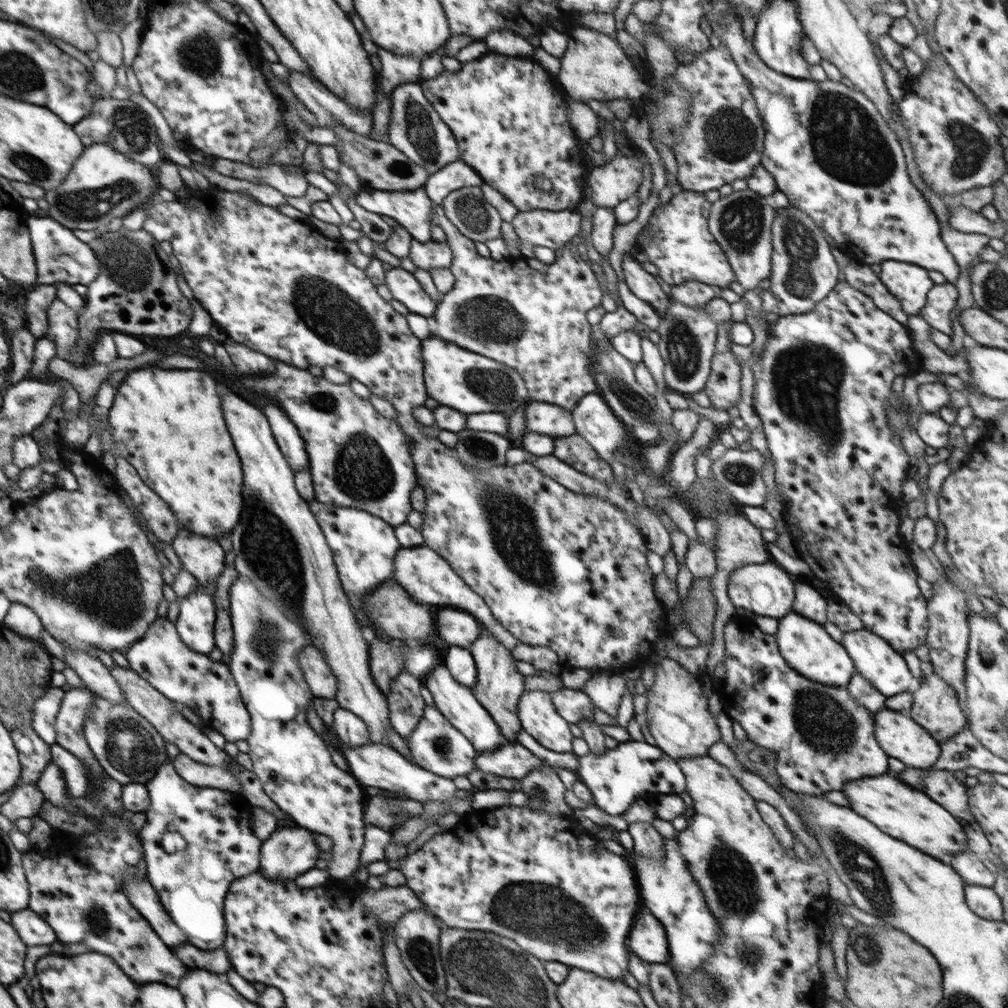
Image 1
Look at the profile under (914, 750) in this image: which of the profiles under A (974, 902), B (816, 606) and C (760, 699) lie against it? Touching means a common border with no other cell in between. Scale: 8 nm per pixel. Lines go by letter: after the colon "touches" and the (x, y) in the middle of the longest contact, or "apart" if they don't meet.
A: apart
B: apart
C: touches (875, 738)

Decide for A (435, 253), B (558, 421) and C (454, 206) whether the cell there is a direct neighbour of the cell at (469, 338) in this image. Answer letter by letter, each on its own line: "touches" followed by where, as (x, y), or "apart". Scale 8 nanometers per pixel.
A: touches (451, 253)
B: touches (552, 403)
C: touches (455, 225)

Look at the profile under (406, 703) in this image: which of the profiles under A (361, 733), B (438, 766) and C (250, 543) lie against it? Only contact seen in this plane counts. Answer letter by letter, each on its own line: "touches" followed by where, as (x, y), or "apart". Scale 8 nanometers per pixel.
A: apart
B: touches (416, 724)
C: touches (389, 711)

